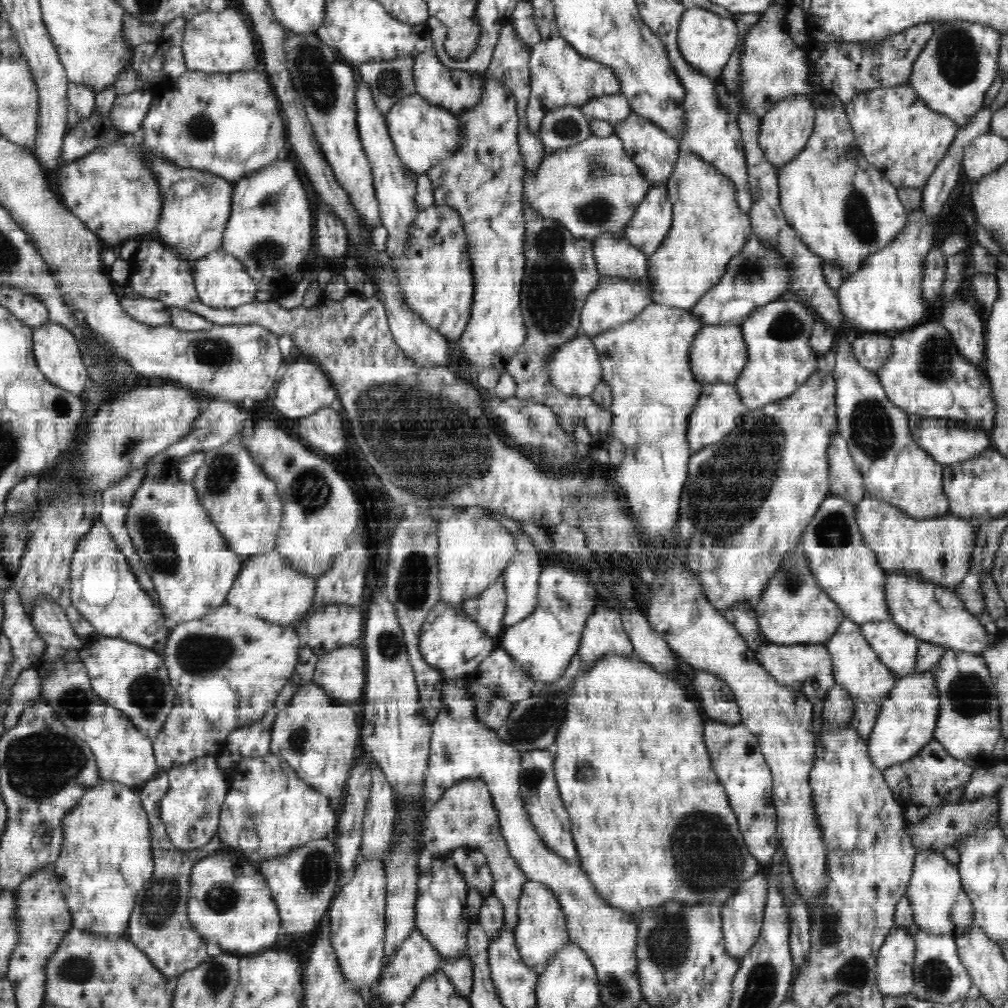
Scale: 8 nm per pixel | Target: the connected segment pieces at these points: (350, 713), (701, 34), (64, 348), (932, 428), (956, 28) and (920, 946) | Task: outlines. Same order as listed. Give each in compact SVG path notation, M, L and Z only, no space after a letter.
M311 681L306 685L299 686L287 707L277 715L272 732L270 732L269 752L282 757L296 771L298 777L318 789L328 799L338 798L343 795L342 792L347 786L351 768L355 766L358 755L361 753L359 722L359 707L338 704L324 689Z
M687 5L678 30L678 48L682 57L700 73L717 79L738 44L737 24L702 7Z
M46 323L33 329L33 351L36 365L45 378L62 390L81 396L86 388L89 375L84 363L84 352L78 346L78 339L70 329L58 323Z
M912 414L908 418L908 424L915 443L943 465L964 462L990 449L990 436L984 430L966 430L948 417L923 417Z
M939 24L914 61L908 83L930 110L949 116L959 128L987 103L985 96L998 76L1001 34L986 24Z
M922 930L918 931L914 938L916 945L913 966L915 988L910 994L922 1000L940 1004L970 998L974 994L974 988L970 975L960 960L955 938Z

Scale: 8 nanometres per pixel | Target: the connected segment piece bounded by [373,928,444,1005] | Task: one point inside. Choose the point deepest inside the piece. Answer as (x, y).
(416, 959)

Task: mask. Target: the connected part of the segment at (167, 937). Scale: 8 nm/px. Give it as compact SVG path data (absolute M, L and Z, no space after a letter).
M166 772L147 780L139 788L144 811L149 820L151 832L154 872L144 888L138 892L135 908L127 924L126 936L140 951L146 953L152 965L164 973L171 981L176 981L184 971L196 968L209 958L206 953L206 942L200 933L192 927L188 917L188 896L193 867L204 858L215 855L222 847L218 836L214 836L207 847L202 850L184 851L174 847L166 827L161 819L160 804L162 797L170 786Z

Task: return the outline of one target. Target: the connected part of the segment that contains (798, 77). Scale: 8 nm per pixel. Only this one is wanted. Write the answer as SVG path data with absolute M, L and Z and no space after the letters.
M774 2L770 4L768 8L762 13L760 13L762 21L759 24L751 26L750 33L744 37L744 44L742 44L742 52L740 52L740 69L739 69L739 78L740 78L740 89L744 93L744 100L742 100L742 105L748 109L748 113L754 113L758 117L762 118L769 110L776 104L778 101L781 101L785 96L793 95L794 93L800 95L810 95L814 93L810 81L808 80L808 61L805 55L805 51L798 47L796 43L792 40L792 37L789 36L789 26L787 25L787 16L786 10L784 10L784 5Z

